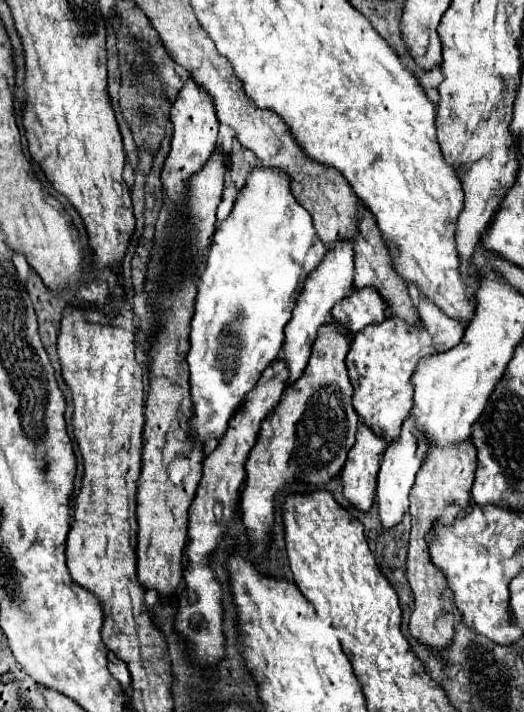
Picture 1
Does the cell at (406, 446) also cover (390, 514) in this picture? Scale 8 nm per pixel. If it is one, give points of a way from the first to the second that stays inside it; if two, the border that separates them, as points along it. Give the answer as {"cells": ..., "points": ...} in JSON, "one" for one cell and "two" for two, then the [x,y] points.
{"cells":"one","points":[[392,494],[394,507]]}

